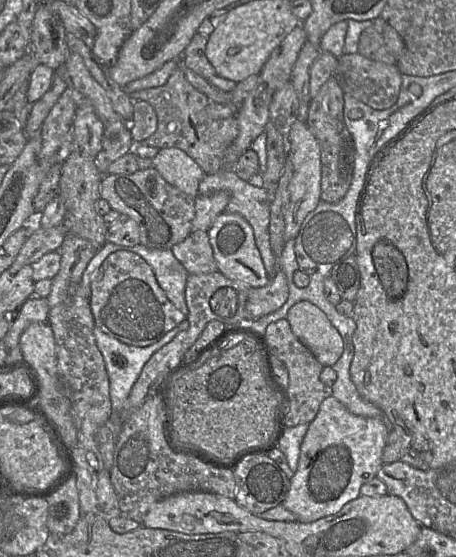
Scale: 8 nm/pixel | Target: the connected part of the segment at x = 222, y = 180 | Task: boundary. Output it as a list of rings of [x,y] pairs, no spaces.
[[[226,167],[221,168],[218,172],[208,175],[204,174],[203,179],[199,184],[199,195],[202,194],[211,194],[217,191],[227,191],[230,194],[230,200],[227,204],[225,211],[227,213],[236,213],[243,216],[247,222],[251,225],[254,232],[254,238],[257,245],[257,248],[261,254],[261,258],[266,269],[267,274],[269,275],[270,281],[270,274],[272,274],[272,270],[275,269],[275,255],[273,254],[270,241],[269,241],[269,223],[270,223],[270,206],[271,202],[269,202],[269,196],[265,188],[263,187],[255,187],[249,183],[249,181],[244,181],[237,176],[235,171],[232,168]]]

